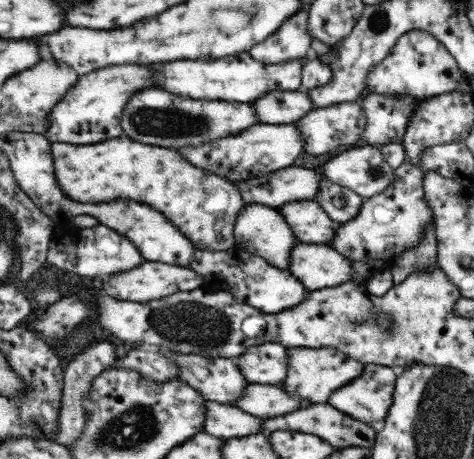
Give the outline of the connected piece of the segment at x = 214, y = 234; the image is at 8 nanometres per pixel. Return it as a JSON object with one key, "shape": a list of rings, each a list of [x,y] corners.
{"shape":[[[116,137],[95,145],[71,145],[66,143],[52,144],[54,176],[58,188],[72,198],[74,202],[110,202],[114,198],[130,198],[136,202],[144,202],[150,208],[154,206],[160,214],[177,226],[177,229],[200,250],[225,251],[233,246],[233,226],[237,212],[244,206],[238,190],[232,182],[218,178],[217,174],[208,174],[207,170],[194,168],[181,153],[172,148],[152,146],[134,142],[128,137]]]}

